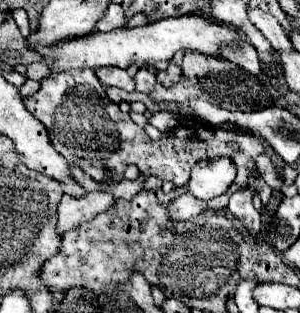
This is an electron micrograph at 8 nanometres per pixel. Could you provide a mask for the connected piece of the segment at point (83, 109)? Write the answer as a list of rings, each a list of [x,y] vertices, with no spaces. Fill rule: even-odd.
[[[53,69],[49,77],[41,79],[41,89],[33,97],[25,99],[25,107],[47,127],[49,139],[53,141],[55,149],[67,161],[77,163],[95,181],[103,181],[109,173],[113,181],[121,181],[125,167],[135,163],[139,171],[145,175],[157,175],[163,181],[175,183],[175,187],[185,187],[189,183],[189,171],[193,169],[195,163],[213,157],[229,157],[237,167],[237,177],[233,181],[233,187],[227,189],[227,193],[211,201],[209,207],[213,209],[227,207],[231,193],[247,185],[247,173],[255,169],[253,159],[259,153],[265,153],[265,145],[261,147],[261,139],[251,133],[213,129],[199,121],[187,121],[185,125],[179,125],[175,131],[163,133],[159,141],[153,141],[149,139],[145,129],[133,123],[129,113],[121,113],[119,105],[115,105],[107,97],[105,87],[101,85],[101,81],[97,81],[93,69],[83,71]],[[227,143],[239,145],[241,151],[231,151]]]

